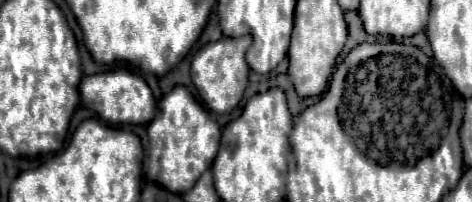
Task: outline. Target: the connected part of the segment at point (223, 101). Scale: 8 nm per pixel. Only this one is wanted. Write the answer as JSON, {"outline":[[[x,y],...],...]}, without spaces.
{"outline":[[[222,37],[216,43],[208,43],[204,49],[200,49],[192,59],[192,83],[198,89],[198,95],[202,103],[209,111],[214,113],[230,113],[242,99],[244,89],[248,85],[248,65],[244,59],[244,53],[250,45],[250,37]]]}

